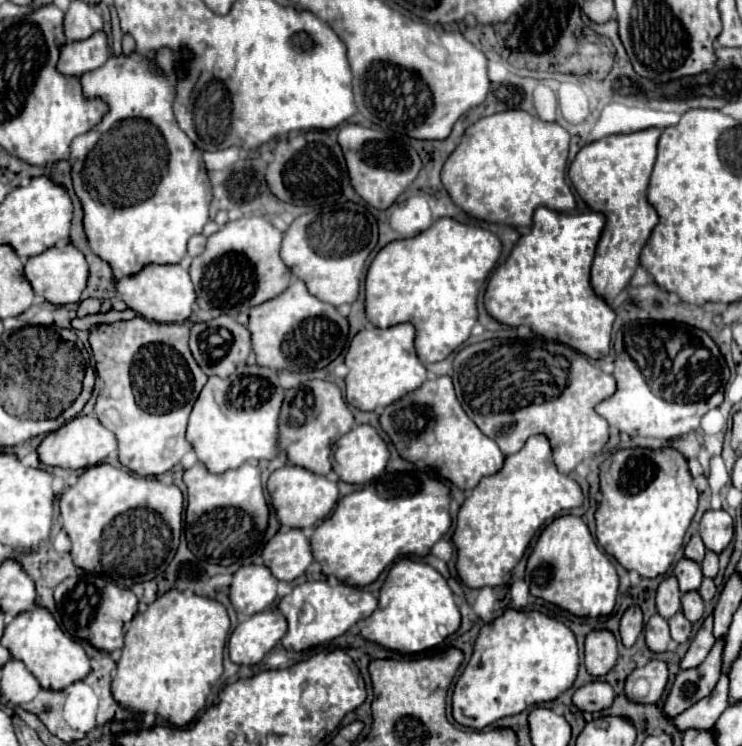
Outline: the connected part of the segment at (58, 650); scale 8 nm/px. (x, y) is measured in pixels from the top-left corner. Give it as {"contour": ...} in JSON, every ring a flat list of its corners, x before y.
{"contour":[[34,608,32,612,18,614,6,626,2,636,2,646,8,648,14,660,26,664,26,668,34,674,34,678,40,682,44,690,64,690,72,682,86,678,90,672,90,660,82,644,72,636,64,634,48,610]]}

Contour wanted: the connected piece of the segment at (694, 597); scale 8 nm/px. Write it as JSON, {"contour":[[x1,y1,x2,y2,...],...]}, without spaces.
{"contour":[[686,592,682,594,682,612,690,622,696,622,698,618,702,618,704,612,704,600,700,596,700,592]]}

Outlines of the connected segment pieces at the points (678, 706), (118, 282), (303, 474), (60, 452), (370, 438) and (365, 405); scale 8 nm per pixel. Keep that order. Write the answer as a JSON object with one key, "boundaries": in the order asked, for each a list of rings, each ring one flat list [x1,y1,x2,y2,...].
{"boundaries":[[[720,638,716,640,714,648,706,656,706,660,690,670,682,670,668,694,668,700,664,704,664,714,668,718,674,718,676,714,684,712,688,706,696,704,700,698,706,698,712,688,716,686,720,674,722,674,722,650,724,650,726,640]],[[148,264,134,276,114,278,114,286,128,308,154,322,184,322,186,318,190,318,192,306,196,302,192,280,188,278,188,272,178,264]],[[284,466,270,474,268,478,268,494,272,498,272,506,280,526,284,528,312,528,318,520,324,520,338,502,338,486,326,476,312,474,310,470,298,466]],[[76,416,64,426,60,426,58,430,46,434,36,452,40,462,46,466,78,470,78,468,90,468,100,464,116,448,118,448,116,436,108,428,104,428,96,416]],[[354,426,334,444,332,470,348,484,366,484,382,474,390,458,388,446,378,432,368,426]],[[396,324,386,330,366,326,352,338,344,364,348,366,346,402,358,410,384,408,388,402,394,402,396,398,420,388,420,384,426,380,426,368,414,352,412,324]]]}

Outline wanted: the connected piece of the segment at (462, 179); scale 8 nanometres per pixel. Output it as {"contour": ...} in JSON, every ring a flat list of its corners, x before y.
{"contour":[[506,110,486,118,480,118,462,134,460,144,448,156,442,168,442,184,448,190,450,200,462,208,468,216,484,222,504,222,514,228,530,228,532,214,538,206,546,206,556,212,574,210,574,194,566,184,570,134,556,122,544,122,524,110]]}

